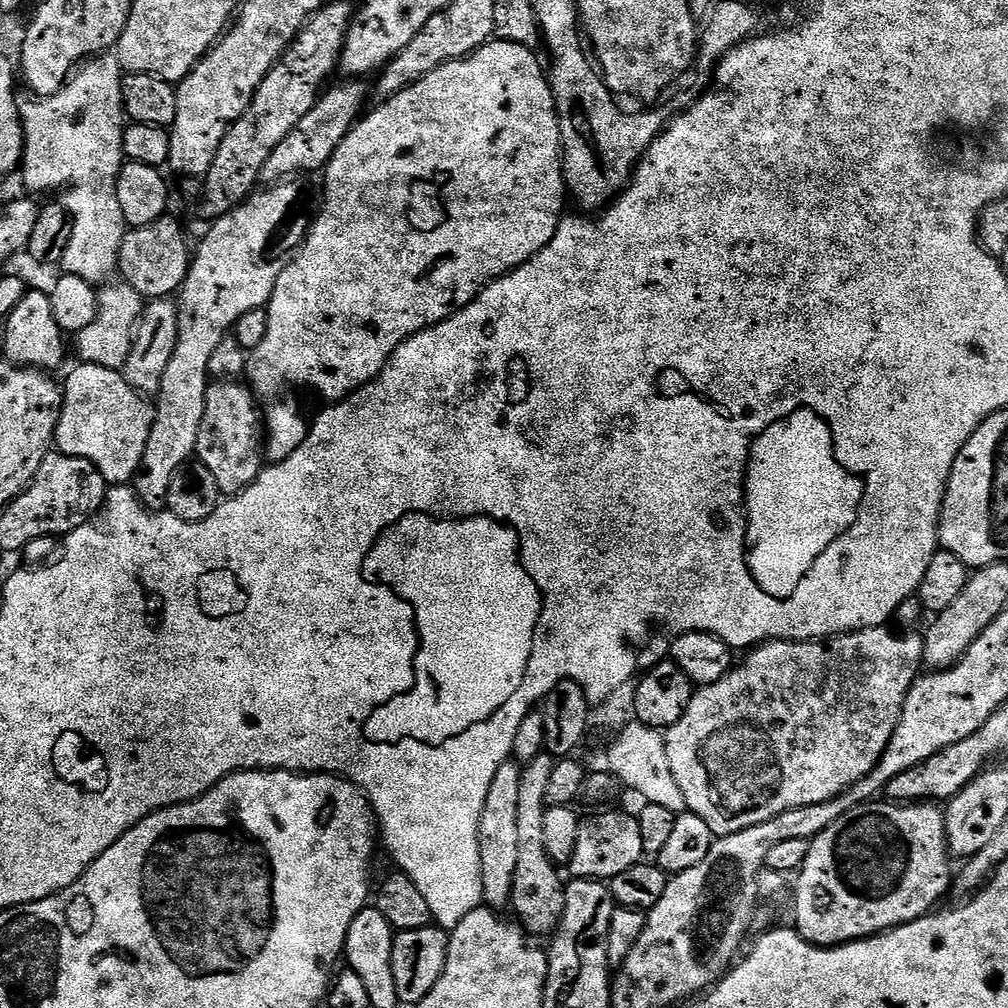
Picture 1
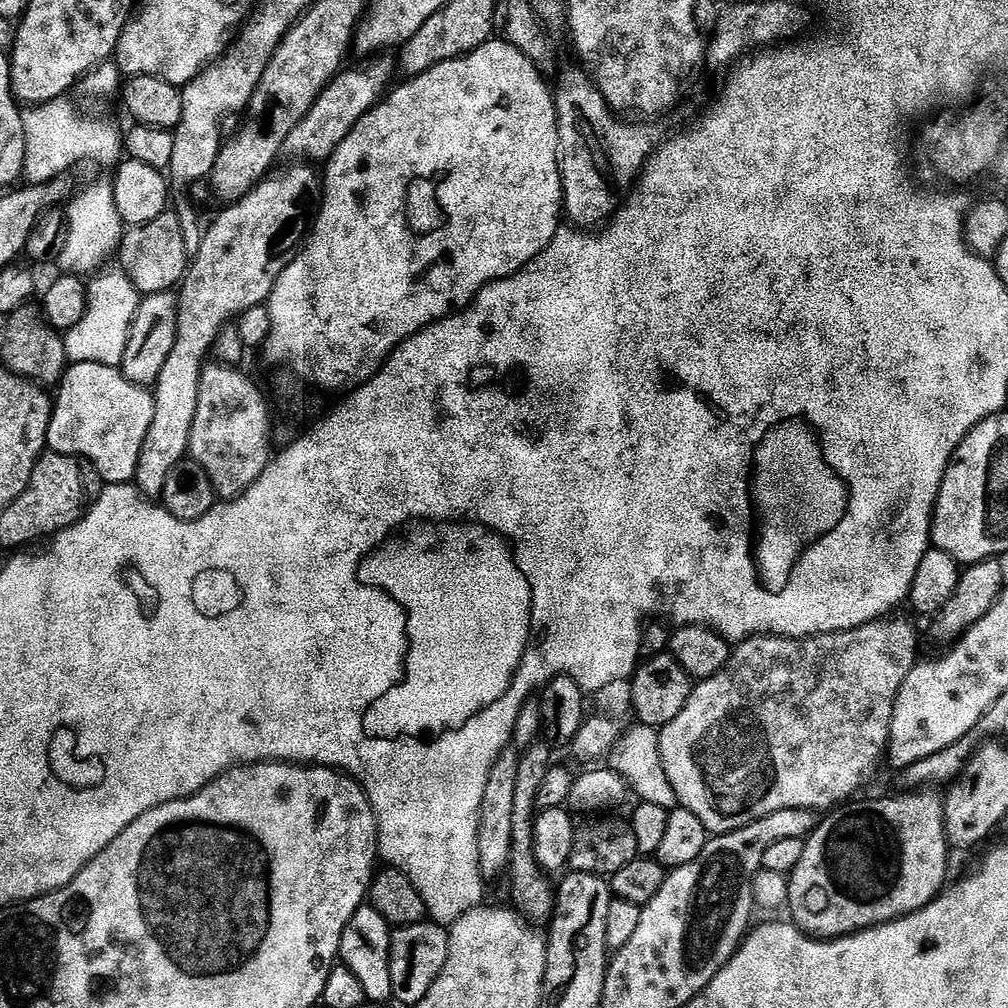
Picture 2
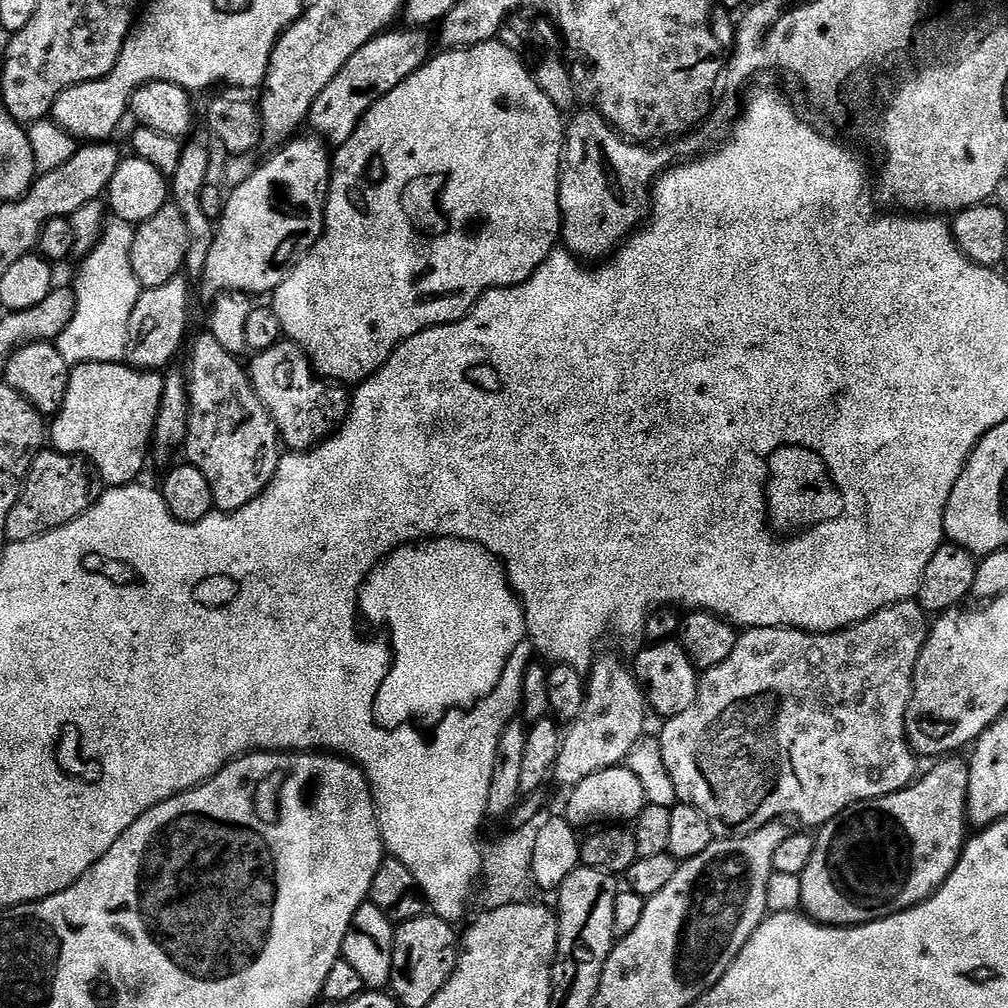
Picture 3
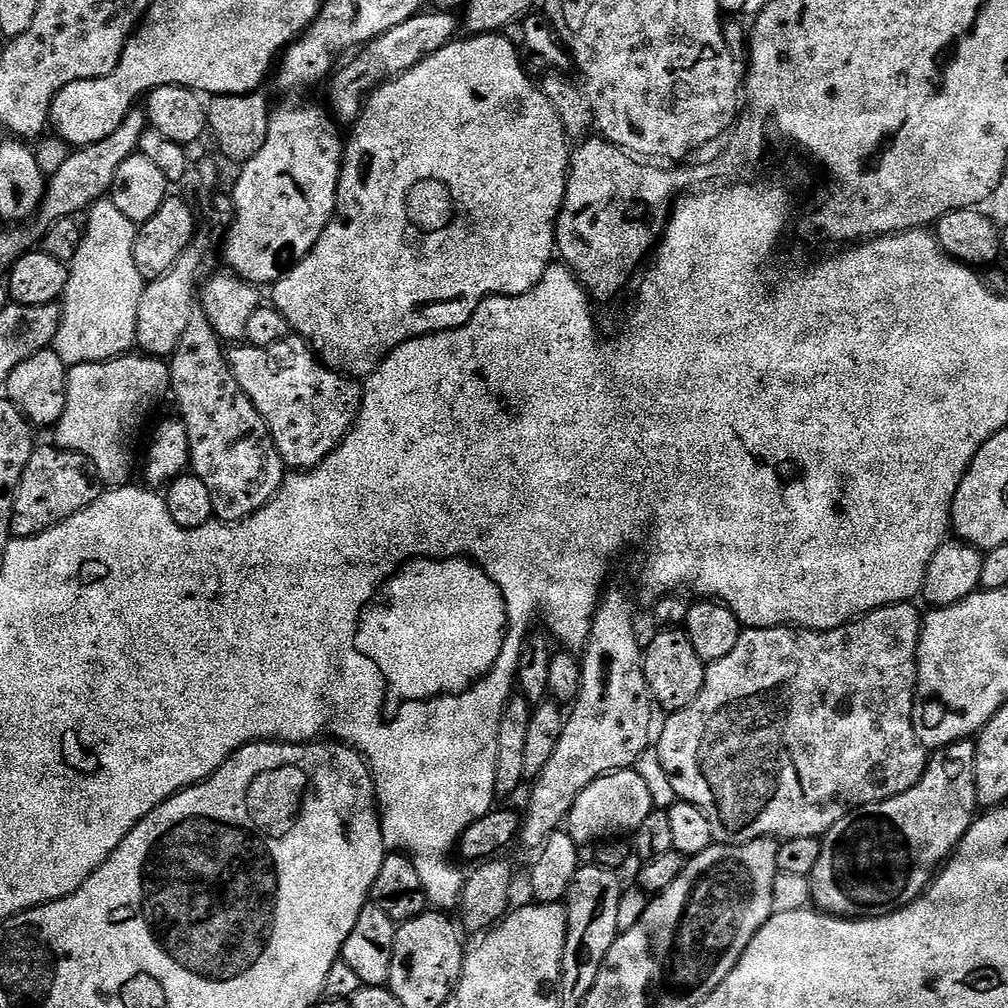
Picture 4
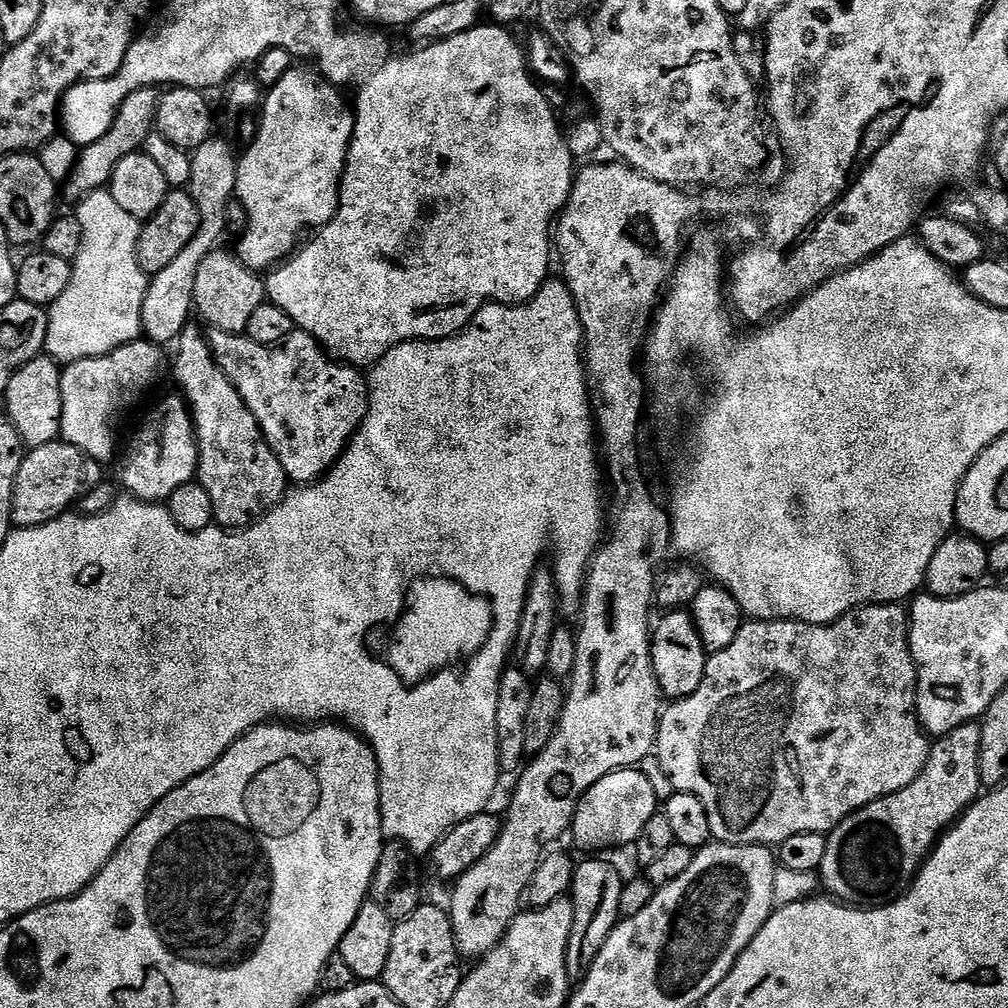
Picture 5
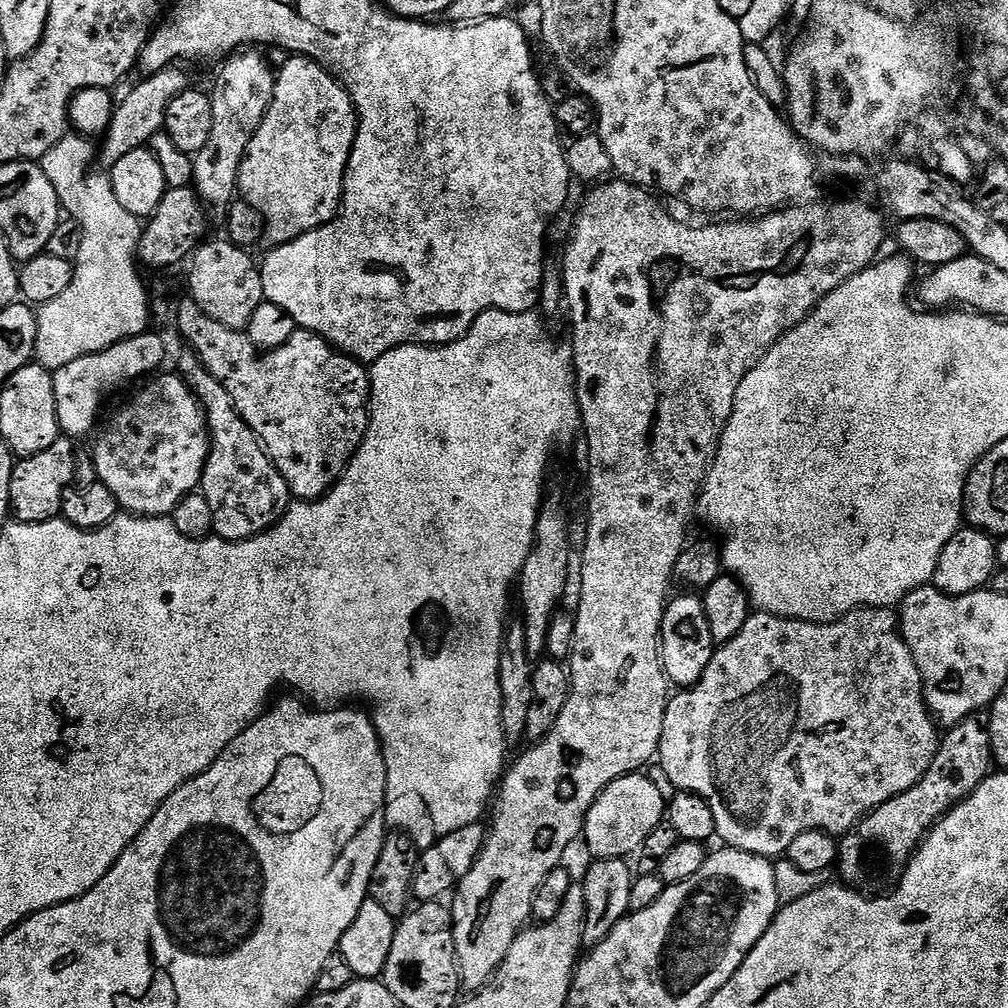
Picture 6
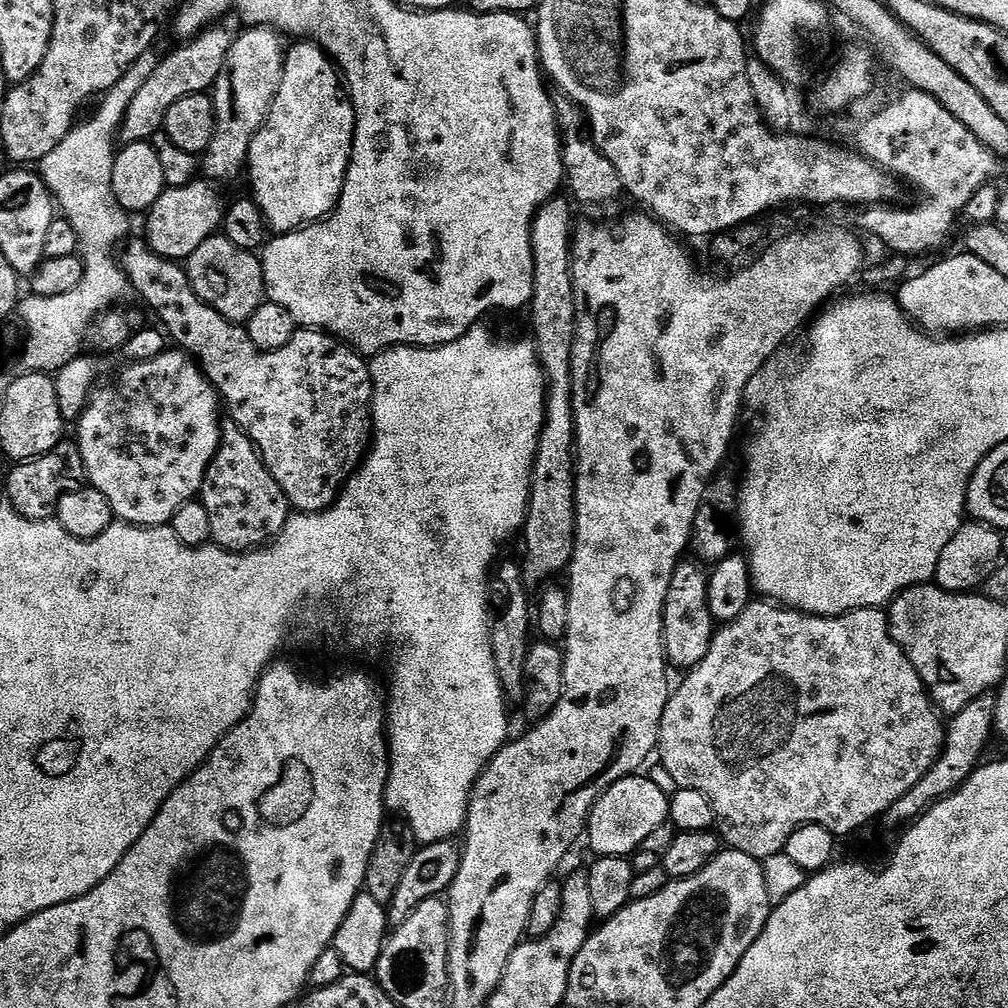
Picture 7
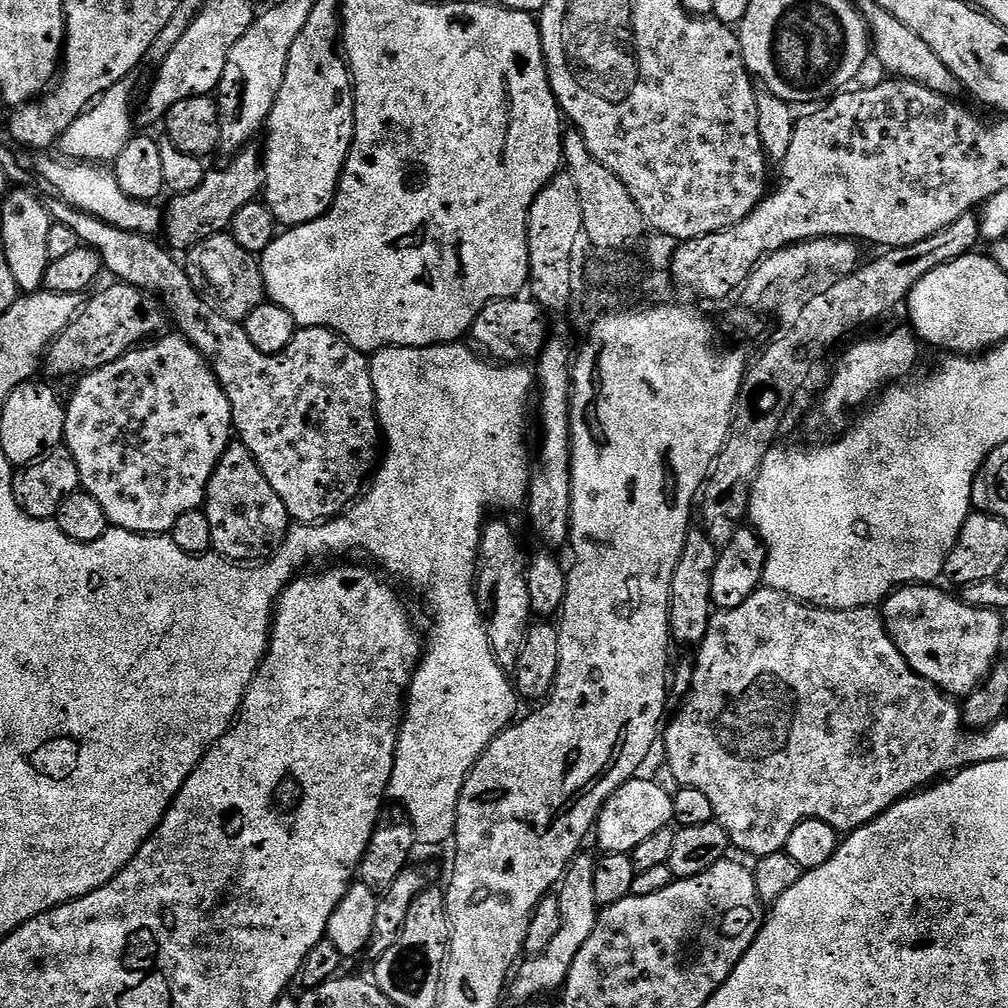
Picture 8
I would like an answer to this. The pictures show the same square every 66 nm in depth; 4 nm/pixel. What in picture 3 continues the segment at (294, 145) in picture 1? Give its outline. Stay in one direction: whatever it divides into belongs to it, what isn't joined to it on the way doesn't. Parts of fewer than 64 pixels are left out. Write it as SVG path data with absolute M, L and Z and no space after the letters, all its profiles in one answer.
M415 26L405 27L405 32L397 30L385 30L376 36L366 46L362 46L334 74L334 82L318 94L318 98L308 111L307 123L312 124L311 131L321 140L332 146L344 144L352 137L356 127L362 122L362 118L373 108L379 100L390 90L402 86L406 78L410 78L425 64L433 53L432 40L425 29Z

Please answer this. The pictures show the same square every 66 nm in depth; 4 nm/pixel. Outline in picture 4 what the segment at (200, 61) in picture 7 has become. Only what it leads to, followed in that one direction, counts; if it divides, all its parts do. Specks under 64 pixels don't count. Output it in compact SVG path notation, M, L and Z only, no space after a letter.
M133 110L126 114L122 126L118 126L118 130L110 134L110 138L102 138L102 142L75 149L66 158L66 162L58 166L55 174L47 177L44 200L40 203L38 213L41 225L47 226L67 216L79 217L87 213L92 205L105 199L112 191L114 174L118 174L118 166L122 166L126 158L139 153L140 139L147 127L149 127L147 111Z

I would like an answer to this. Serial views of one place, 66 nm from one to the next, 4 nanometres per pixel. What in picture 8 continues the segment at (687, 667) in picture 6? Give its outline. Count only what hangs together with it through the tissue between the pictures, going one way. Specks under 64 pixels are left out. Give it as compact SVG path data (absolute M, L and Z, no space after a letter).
M689 527L686 546L682 546L682 558L674 566L674 578L670 582L670 602L668 603L668 630L673 641L680 644L699 646L708 632L708 623L713 614L710 598L710 578L714 574L717 541L711 540L703 527Z

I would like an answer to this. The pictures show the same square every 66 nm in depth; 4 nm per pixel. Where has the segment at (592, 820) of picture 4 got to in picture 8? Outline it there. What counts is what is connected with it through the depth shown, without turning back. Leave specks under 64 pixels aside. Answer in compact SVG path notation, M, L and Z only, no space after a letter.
M633 778L625 782L604 803L600 811L600 817L596 820L594 840L600 843L600 852L611 854L613 852L632 853L642 841L650 838L657 830L669 827L673 823L672 797L658 786L655 779L640 780Z

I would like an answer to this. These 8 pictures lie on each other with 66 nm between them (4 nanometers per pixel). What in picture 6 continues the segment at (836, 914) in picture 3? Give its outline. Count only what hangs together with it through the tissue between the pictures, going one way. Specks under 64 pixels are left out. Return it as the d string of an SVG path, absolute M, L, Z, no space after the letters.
M984 714L968 716L962 722L951 725L948 732L943 733L942 739L936 745L934 762L922 774L922 778L910 790L890 798L882 806L878 806L867 816L863 816L850 831L843 833L838 840L838 869L840 868L839 879L845 885L851 886L865 894L884 894L893 886L899 885L904 871L908 868L908 861L912 859L921 840L928 835L936 821L955 808L957 804L967 800L977 786L993 771L994 761L992 759L992 739L988 733L989 717Z

